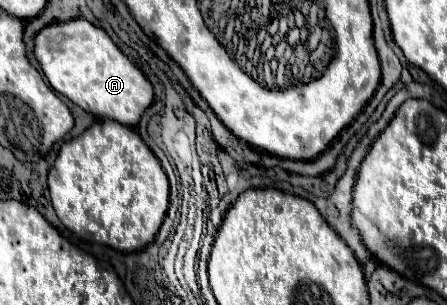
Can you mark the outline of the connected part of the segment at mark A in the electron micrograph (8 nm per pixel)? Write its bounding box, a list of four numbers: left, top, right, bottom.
[34,18,154,126]

